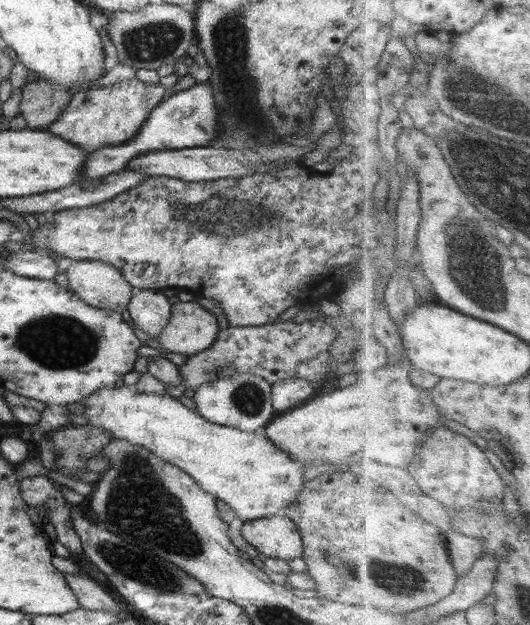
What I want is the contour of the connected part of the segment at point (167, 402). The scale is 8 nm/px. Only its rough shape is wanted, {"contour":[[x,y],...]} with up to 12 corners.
{"contour":[[133,385],[87,424],[187,472],[243,522],[282,514],[304,467],[263,432]]}

